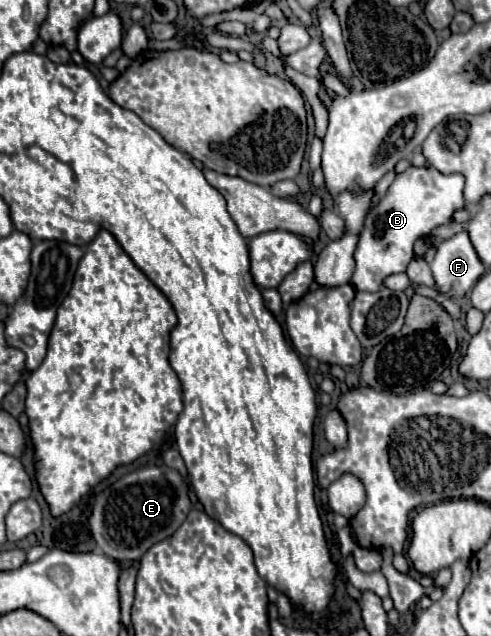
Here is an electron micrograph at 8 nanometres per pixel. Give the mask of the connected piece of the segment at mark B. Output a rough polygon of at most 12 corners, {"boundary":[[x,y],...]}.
{"boundary":[[407,167],[365,217],[351,285],[379,291],[463,209],[465,177]]}

